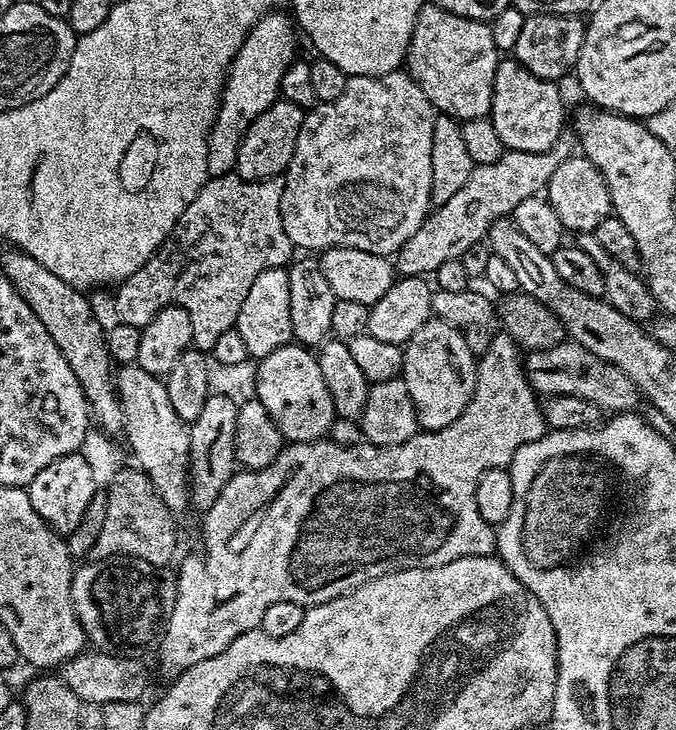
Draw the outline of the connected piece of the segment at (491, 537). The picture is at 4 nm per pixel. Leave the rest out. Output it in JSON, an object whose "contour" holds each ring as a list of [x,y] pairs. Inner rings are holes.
{"contour":[[[497,334],[494,342],[490,342],[490,350],[486,350],[486,354],[482,354],[477,359],[476,385],[466,410],[462,410],[462,414],[458,418],[454,418],[454,422],[450,422],[450,426],[433,432],[417,431],[416,435],[406,442],[386,446],[385,448],[381,448],[379,444],[367,442],[355,444],[352,448],[350,446],[338,446],[324,438],[315,442],[289,443],[280,450],[282,454],[286,454],[286,460],[288,460],[288,468],[286,468],[284,478],[280,476],[282,470],[276,470],[282,464],[275,460],[273,464],[265,467],[266,474],[270,472],[270,476],[268,476],[270,482],[260,480],[260,484],[266,486],[266,490],[274,490],[274,492],[270,492],[270,496],[262,504],[252,508],[230,534],[202,532],[204,564],[196,564],[195,558],[188,556],[181,562],[180,568],[178,567],[174,610],[170,614],[167,624],[164,625],[163,633],[158,641],[161,666],[169,672],[169,677],[175,678],[190,666],[194,666],[198,662],[206,662],[206,658],[214,658],[214,654],[222,654],[222,650],[226,650],[226,646],[230,646],[230,642],[234,642],[234,638],[238,638],[247,632],[257,631],[262,622],[262,614],[266,614],[266,610],[270,606],[274,606],[274,602],[299,600],[305,606],[321,604],[327,600],[338,598],[347,592],[353,592],[355,588],[370,582],[374,578],[382,578],[386,574],[398,570],[433,568],[467,556],[493,555],[496,552],[496,532],[493,525],[486,523],[482,519],[482,514],[478,514],[478,502],[474,502],[474,490],[478,490],[478,478],[482,478],[482,474],[486,470],[508,468],[517,450],[526,446],[526,442],[534,442],[538,438],[542,438],[545,431],[544,409],[538,399],[538,393],[530,387],[528,377],[524,374],[521,349],[508,336]]]}

